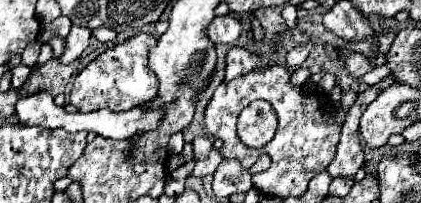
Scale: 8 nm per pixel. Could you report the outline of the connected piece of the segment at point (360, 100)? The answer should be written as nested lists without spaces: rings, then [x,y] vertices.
[[[369,86],[365,92],[361,92],[355,100],[355,104],[347,110],[345,120],[341,124],[341,142],[337,146],[337,154],[335,160],[327,166],[329,176],[355,176],[357,170],[363,166],[363,150],[361,150],[361,142],[357,138],[357,122],[359,122],[359,114],[375,100],[375,96],[379,94],[379,90],[375,86]]]

